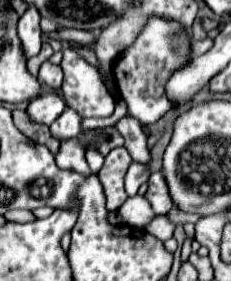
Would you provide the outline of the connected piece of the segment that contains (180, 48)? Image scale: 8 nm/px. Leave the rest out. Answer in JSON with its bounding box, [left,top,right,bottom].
[114,17,192,125]

